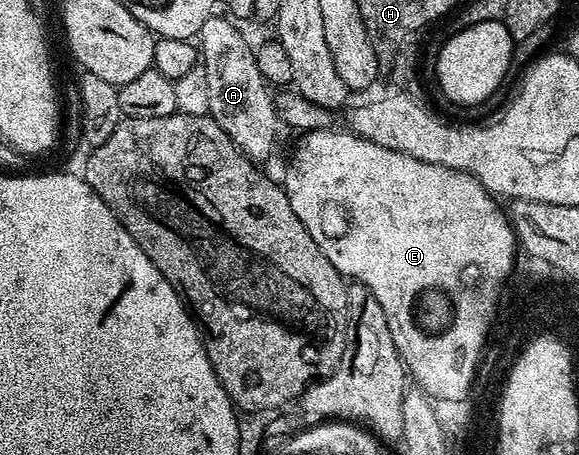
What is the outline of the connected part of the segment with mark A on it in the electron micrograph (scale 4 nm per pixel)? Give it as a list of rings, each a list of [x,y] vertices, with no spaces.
[[[208,17],[198,34],[198,57],[206,71],[206,84],[210,90],[208,111],[218,127],[230,135],[250,160],[264,163],[276,145],[278,114],[274,93],[262,79],[262,71],[258,71],[255,48],[251,44],[248,46],[247,39],[236,30],[237,22],[224,17]]]

